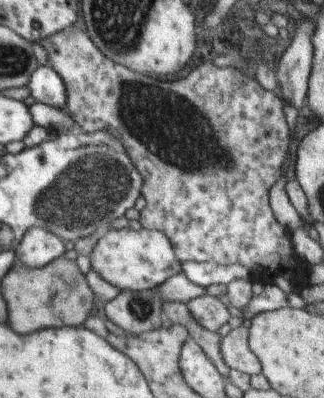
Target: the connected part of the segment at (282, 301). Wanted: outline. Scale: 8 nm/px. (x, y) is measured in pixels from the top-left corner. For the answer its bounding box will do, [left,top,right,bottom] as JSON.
[242,284,308,319]

